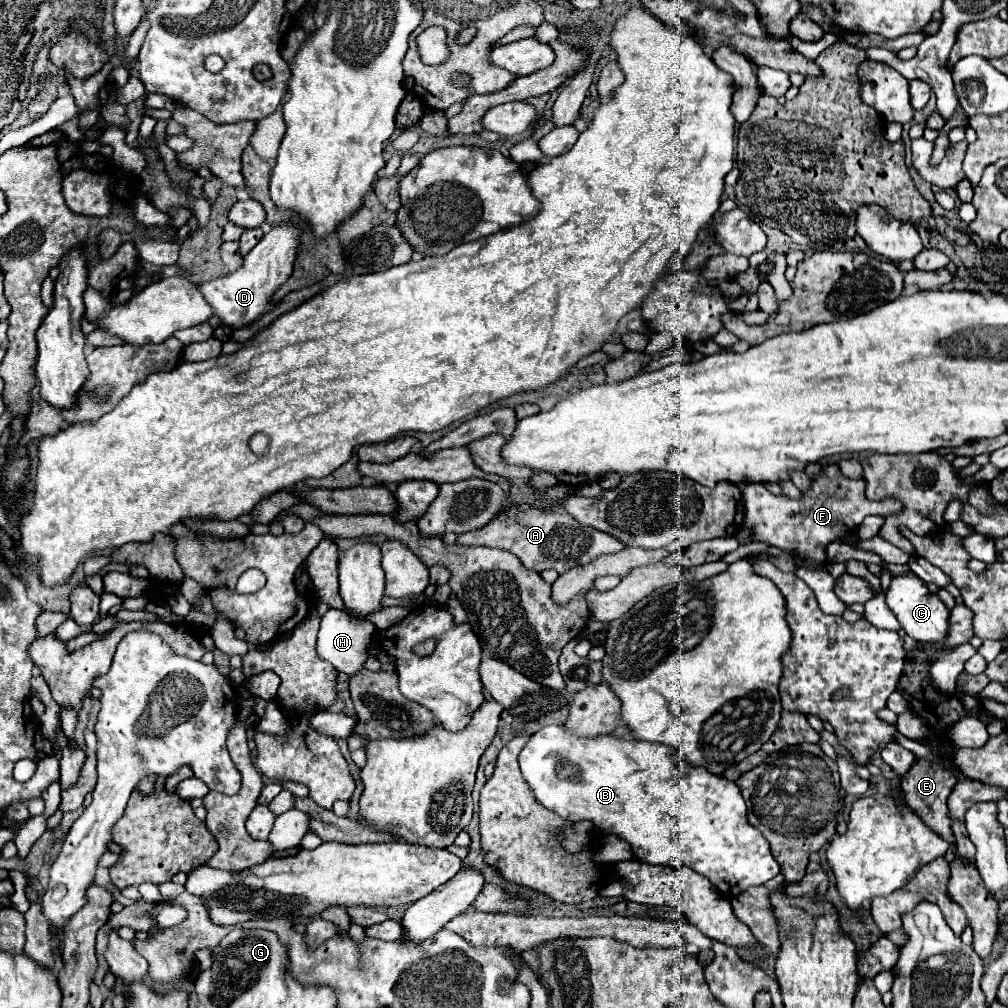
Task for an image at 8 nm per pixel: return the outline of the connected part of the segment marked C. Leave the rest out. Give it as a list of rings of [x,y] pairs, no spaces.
[[[912,572],[892,576],[892,582],[886,590],[886,606],[896,614],[898,622],[906,630],[908,636],[912,636],[918,642],[942,642],[946,638],[948,630],[948,608],[942,604],[938,594],[932,594],[924,590],[926,584]]]

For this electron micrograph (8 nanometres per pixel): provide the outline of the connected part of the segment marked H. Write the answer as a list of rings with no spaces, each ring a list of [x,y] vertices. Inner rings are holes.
[[[330,608],[320,622],[320,632],[318,632],[318,642],[316,642],[316,650],[318,656],[326,662],[330,662],[338,672],[342,674],[356,674],[356,670],[360,670],[364,666],[364,648],[368,648],[368,640],[374,634],[374,630],[378,630],[372,622],[364,622],[364,620],[356,620],[350,614],[346,614],[344,610],[334,610]]]

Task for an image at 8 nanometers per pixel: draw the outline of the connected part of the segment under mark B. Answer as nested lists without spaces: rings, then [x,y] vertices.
[[[544,726],[530,736],[528,746],[520,752],[520,770],[536,800],[560,818],[570,822],[590,820],[602,832],[618,834],[642,862],[672,868],[688,866],[706,876],[726,898],[736,898],[748,886],[762,886],[780,874],[766,838],[746,818],[746,802],[736,782],[716,776],[706,768],[684,768],[676,762],[676,752],[664,744],[614,736],[572,738],[572,734],[564,734],[564,726]]]

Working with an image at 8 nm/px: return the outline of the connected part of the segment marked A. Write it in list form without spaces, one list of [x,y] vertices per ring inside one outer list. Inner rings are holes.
[[[510,510],[490,520],[480,530],[460,534],[456,542],[464,546],[474,544],[510,550],[514,556],[520,558],[520,562],[524,562],[524,566],[536,572],[554,568],[558,574],[568,572],[570,568],[580,564],[588,564],[592,558],[598,558],[600,554],[614,554],[624,548],[624,544],[618,538],[576,522],[568,512],[556,510]]]

